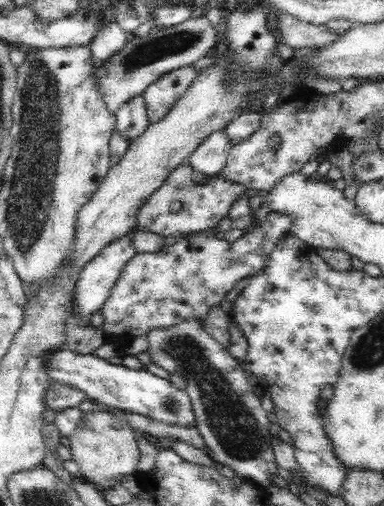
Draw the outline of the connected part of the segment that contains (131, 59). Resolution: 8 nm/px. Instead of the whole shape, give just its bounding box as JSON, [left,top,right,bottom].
[98,16,219,116]

